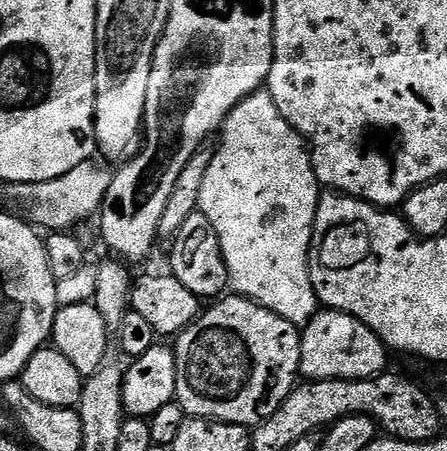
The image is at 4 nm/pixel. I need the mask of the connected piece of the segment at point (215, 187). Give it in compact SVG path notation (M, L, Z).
M264 88L257 90L248 98L243 98L229 112L227 120L219 131L219 138L220 146L215 147L216 155L214 160L210 160L210 168L206 168L206 180L200 189L199 213L204 214L206 220L210 220L210 224L214 224L214 232L218 232L218 240L222 244L222 256L226 260L226 268L228 269L228 285L239 297L249 298L252 302L265 306L270 312L282 316L282 320L290 320L290 324L303 328L316 315L318 309L314 284L312 283L310 255L312 253L312 229L318 212L318 204L322 197L322 187L320 181L316 179L316 173L312 167L310 147L301 134L289 124L286 116L282 116L282 112L278 112L278 104L274 104L274 100Z

